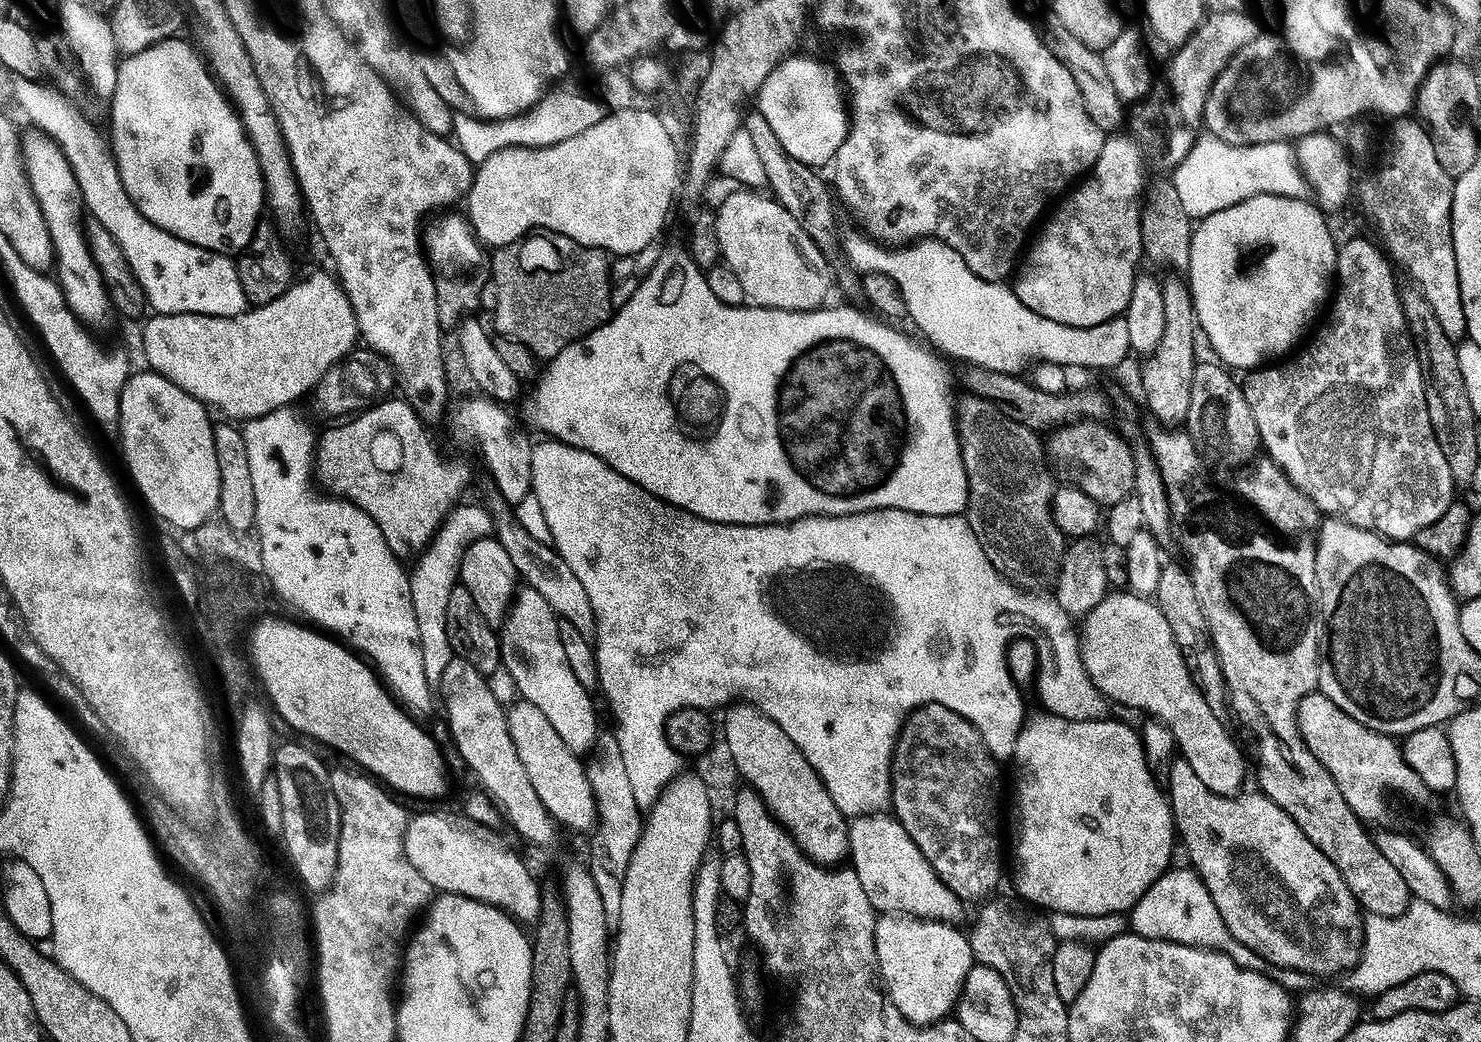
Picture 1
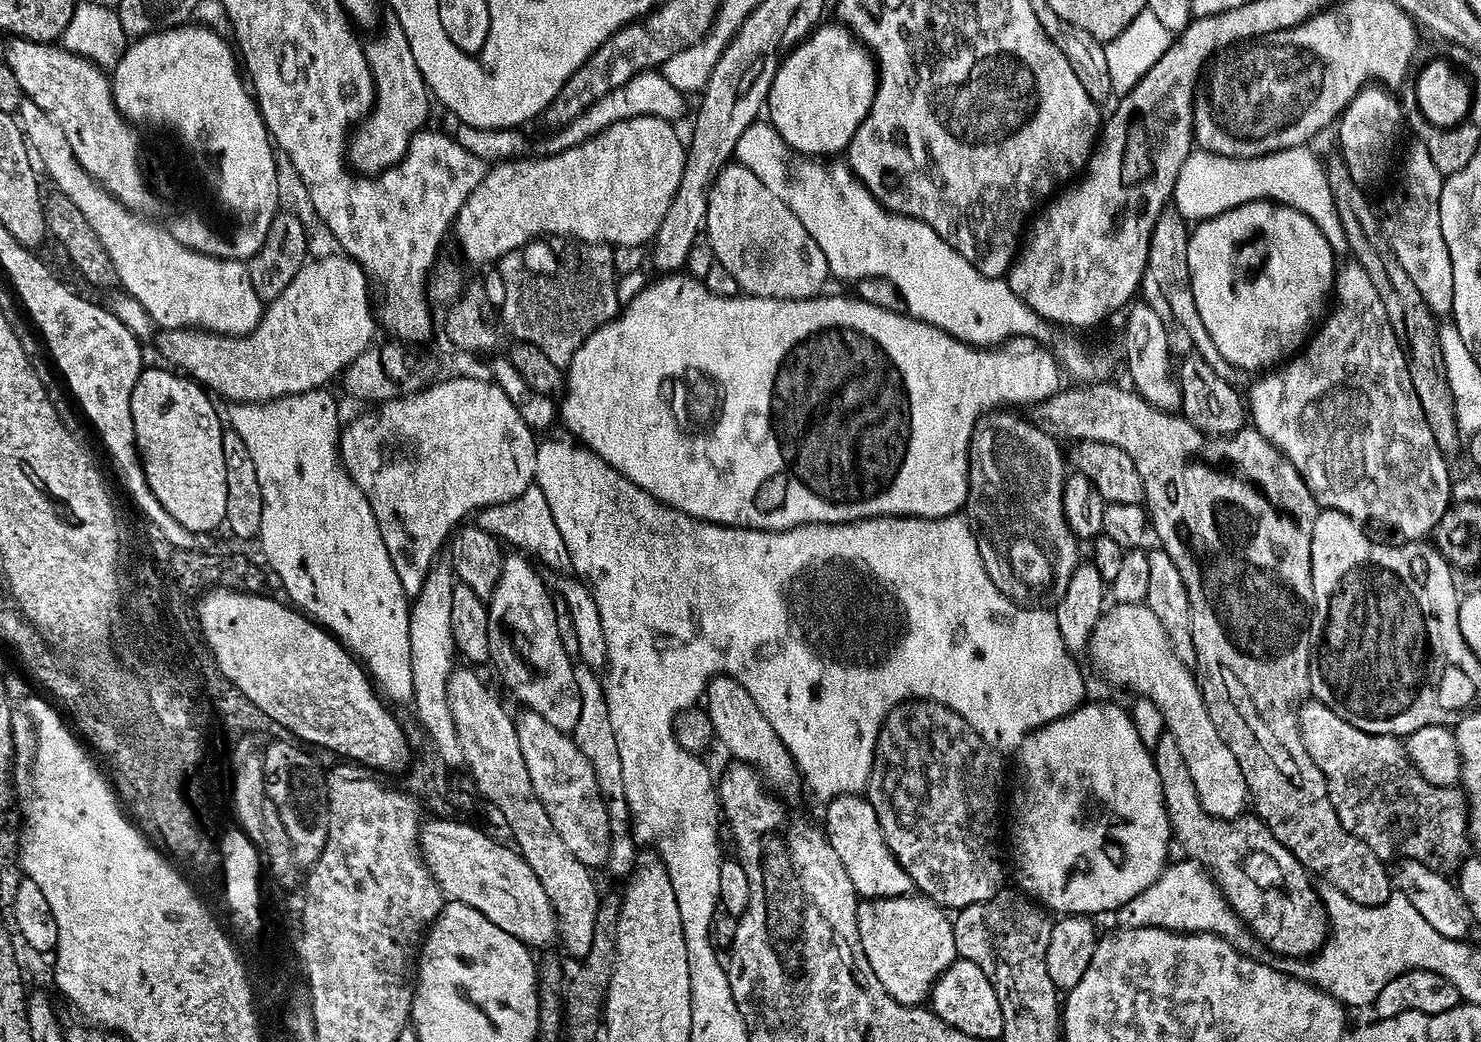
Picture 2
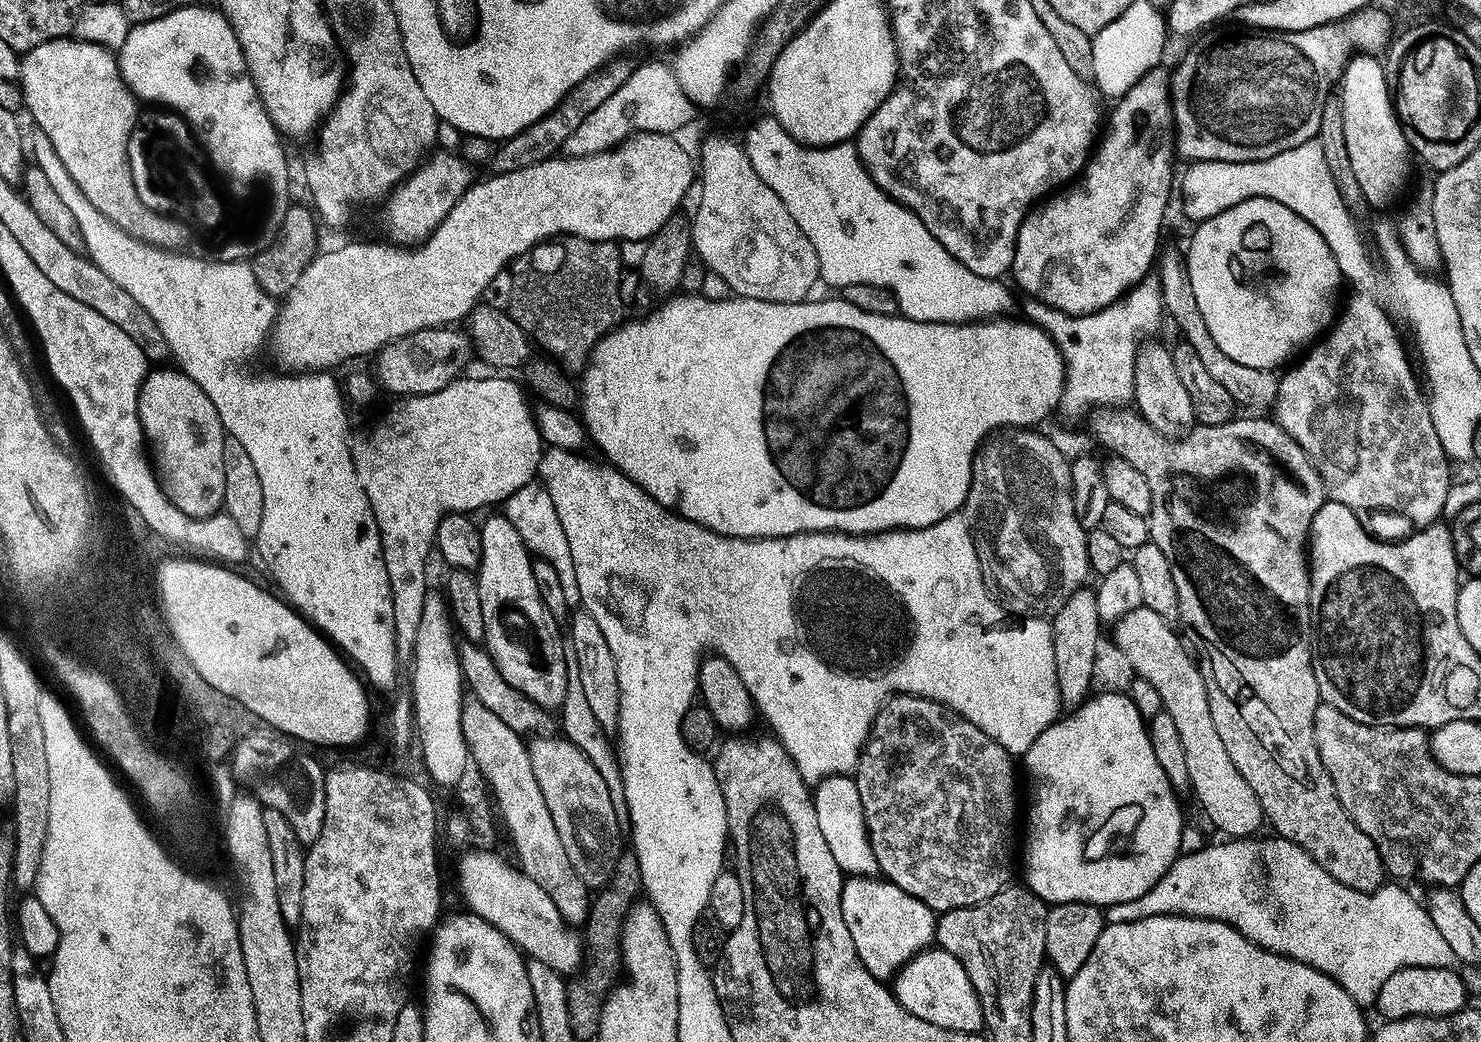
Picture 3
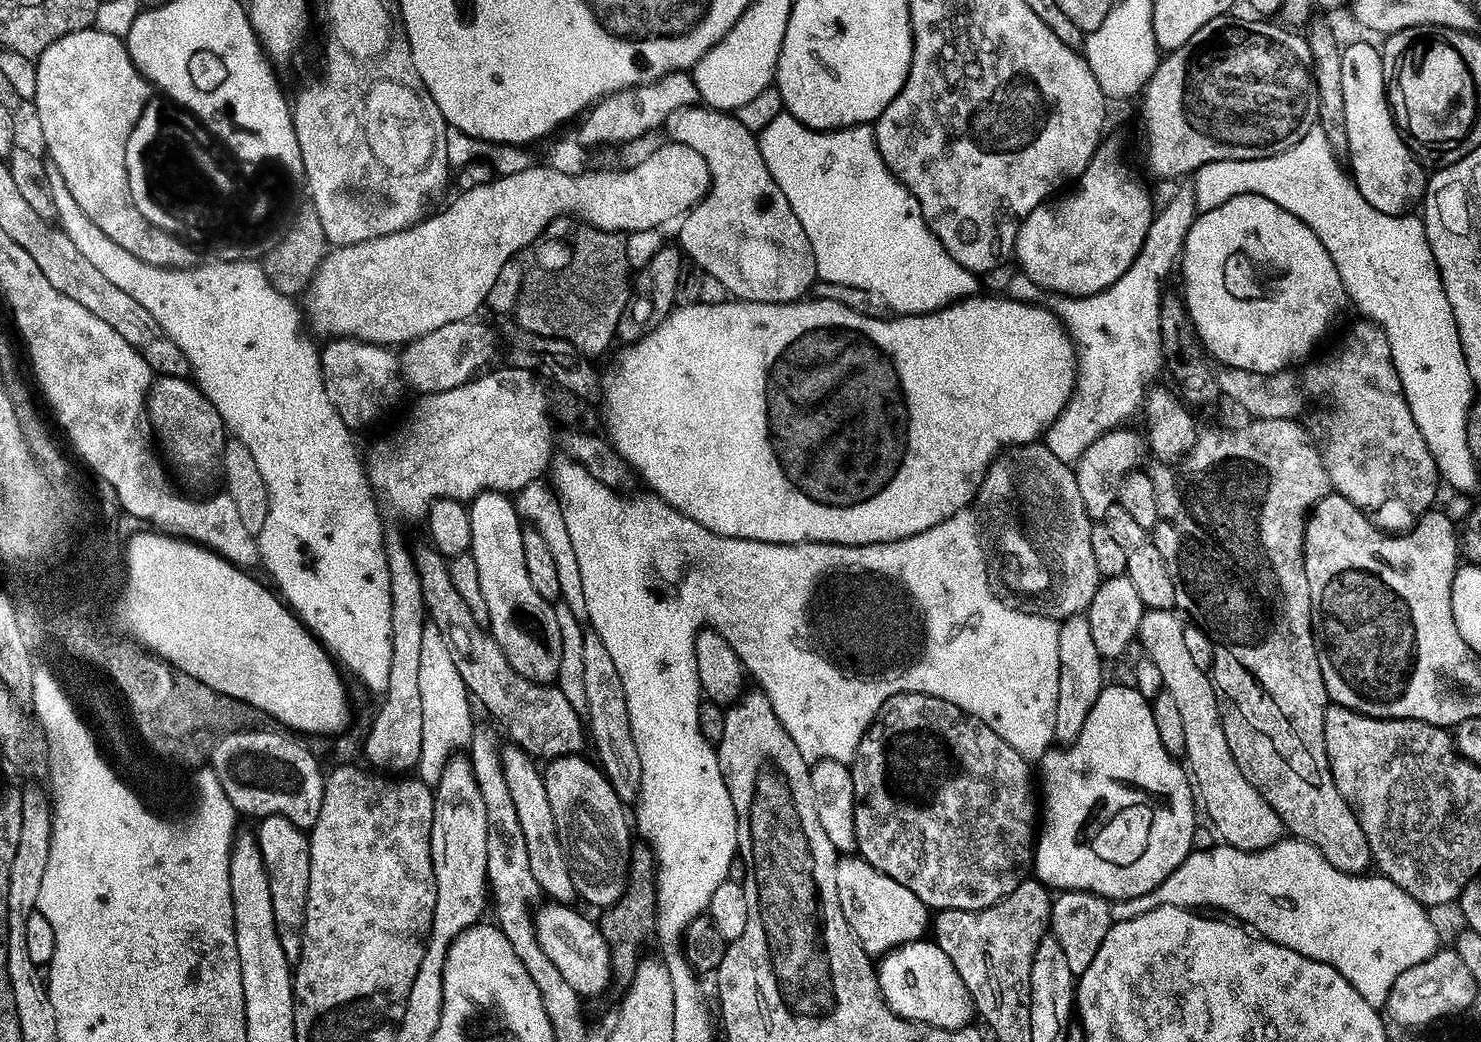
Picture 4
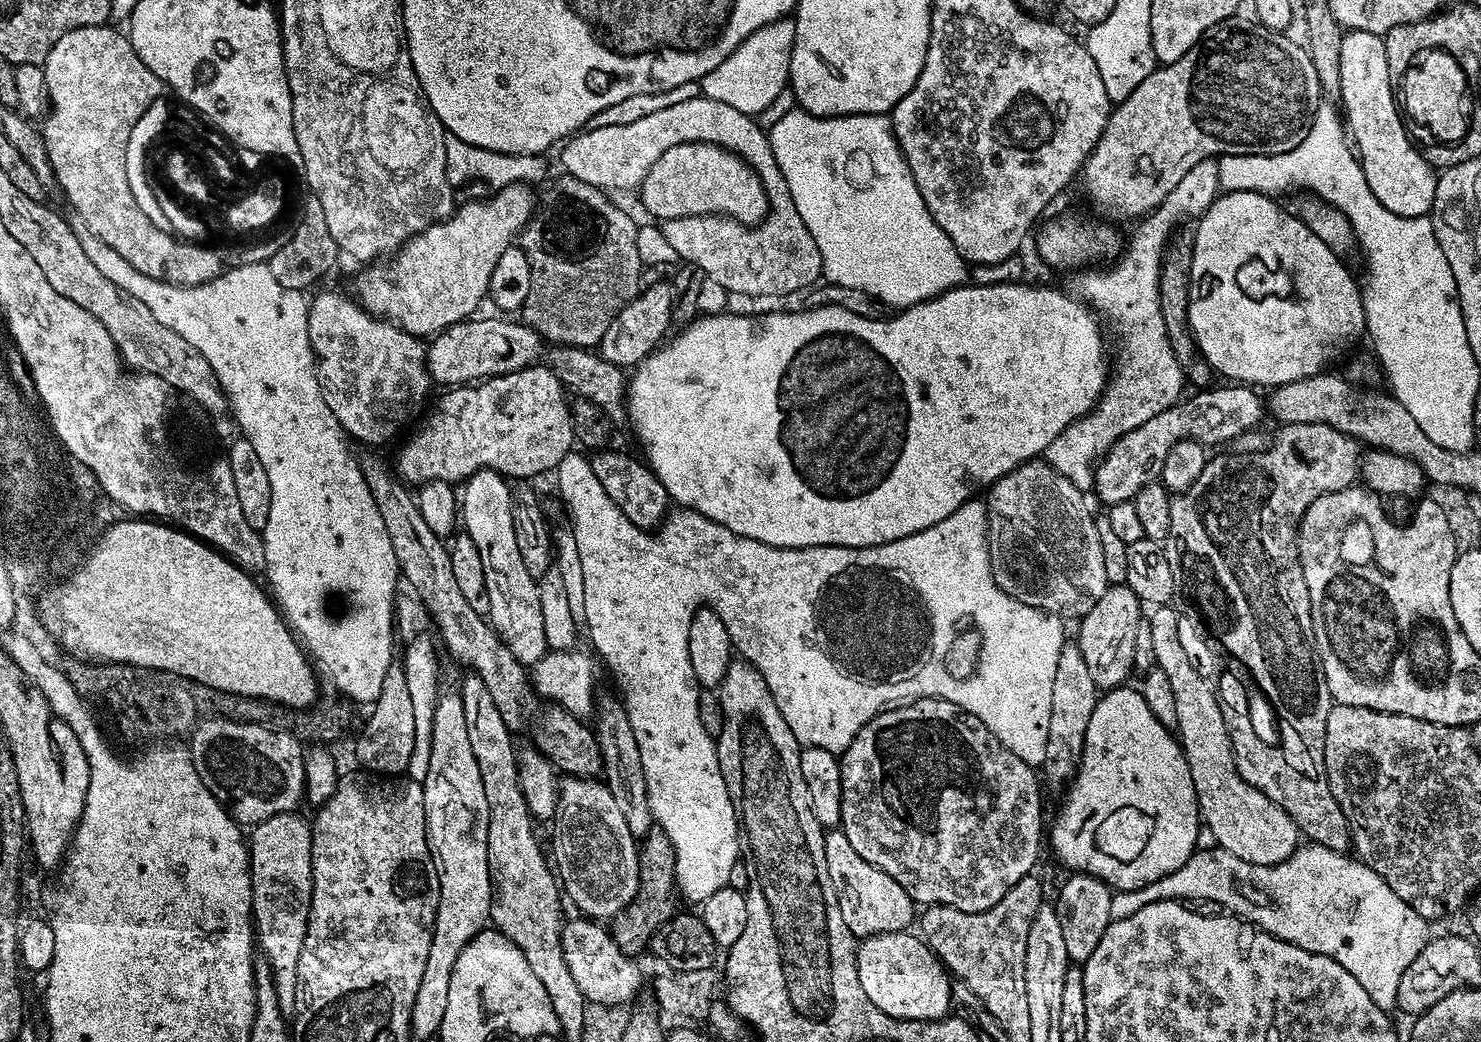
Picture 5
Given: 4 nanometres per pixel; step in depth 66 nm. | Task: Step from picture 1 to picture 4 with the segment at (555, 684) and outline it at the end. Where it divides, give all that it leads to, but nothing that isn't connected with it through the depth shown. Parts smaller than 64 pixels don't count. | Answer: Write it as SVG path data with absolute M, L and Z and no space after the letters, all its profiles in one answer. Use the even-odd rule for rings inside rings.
M481 492L467 509L470 553L478 566L478 582L489 610L488 632L518 675L538 685L551 685L560 669L560 635L554 608L534 590L524 557L524 532L516 505L503 492Z

